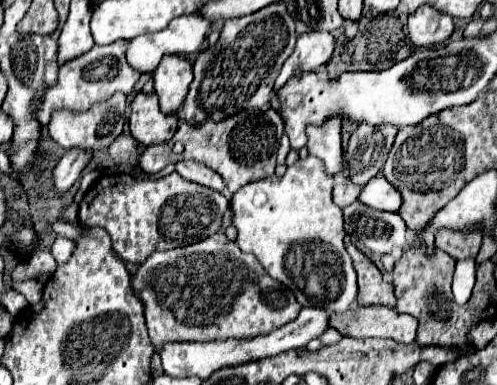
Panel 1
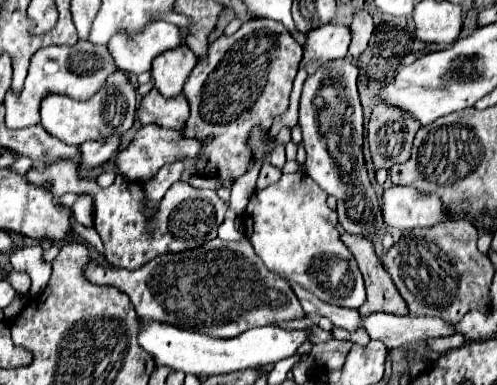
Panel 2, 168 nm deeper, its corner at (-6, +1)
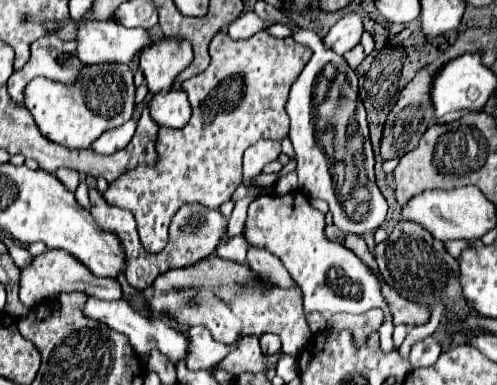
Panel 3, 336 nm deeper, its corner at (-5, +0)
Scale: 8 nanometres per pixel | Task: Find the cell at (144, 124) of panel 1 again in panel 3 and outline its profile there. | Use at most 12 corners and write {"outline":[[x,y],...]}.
{"outline":[[184,91],[154,95],[150,117],[160,127],[182,129],[190,119]]}

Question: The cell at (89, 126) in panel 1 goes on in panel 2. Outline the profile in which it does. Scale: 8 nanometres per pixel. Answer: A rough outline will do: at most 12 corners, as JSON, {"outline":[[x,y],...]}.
{"outline":[[123,72],[85,102],[47,94],[41,126],[65,144],[121,136],[135,86]]}

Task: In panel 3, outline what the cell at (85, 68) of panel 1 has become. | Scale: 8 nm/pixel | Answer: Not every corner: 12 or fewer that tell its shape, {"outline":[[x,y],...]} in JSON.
{"outline":[[54,35],[32,45],[28,63],[10,75],[8,95],[24,105],[34,77],[74,85],[86,65],[76,41]]}

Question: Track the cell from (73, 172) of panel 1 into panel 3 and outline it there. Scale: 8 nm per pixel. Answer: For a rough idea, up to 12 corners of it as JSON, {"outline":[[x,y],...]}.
{"outline":[[136,121],[110,129],[90,145],[94,153],[112,155],[130,143]]}

